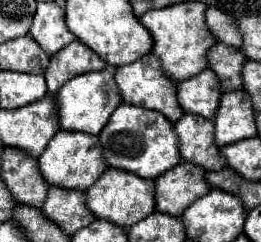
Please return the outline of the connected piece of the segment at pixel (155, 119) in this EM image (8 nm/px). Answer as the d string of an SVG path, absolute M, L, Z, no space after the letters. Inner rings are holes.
M127 103L115 109L109 123L99 133L99 145L103 149L103 159L109 167L135 173L143 179L155 179L181 161L177 155L177 137L173 135L171 123L157 111Z

